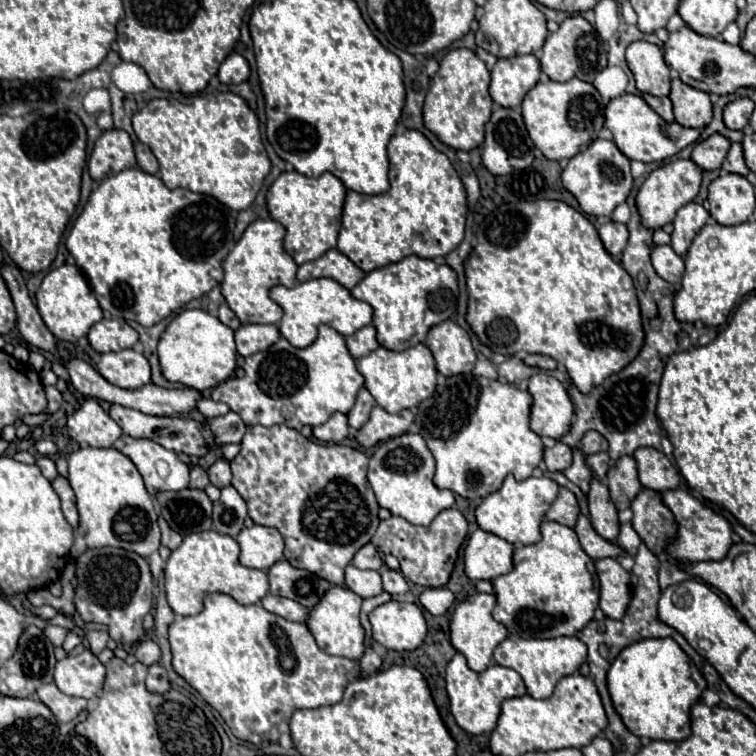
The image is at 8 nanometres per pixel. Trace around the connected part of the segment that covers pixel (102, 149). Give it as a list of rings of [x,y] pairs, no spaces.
[[[110,129],[96,139],[88,159],[88,173],[94,181],[102,181],[108,175],[116,175],[134,165],[136,157],[130,135],[120,129]]]

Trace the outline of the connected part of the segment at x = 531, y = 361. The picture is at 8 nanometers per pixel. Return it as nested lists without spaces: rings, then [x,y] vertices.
[[[524,355],[522,361],[526,365],[540,367],[540,369],[556,369],[556,361],[552,357],[546,357],[546,355]]]

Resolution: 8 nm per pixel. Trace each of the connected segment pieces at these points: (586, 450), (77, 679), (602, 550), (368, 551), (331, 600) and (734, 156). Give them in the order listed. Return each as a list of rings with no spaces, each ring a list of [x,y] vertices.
[[[586,431],[578,449],[584,453],[584,455],[590,455],[590,453],[598,453],[598,451],[606,451],[608,449],[608,441],[598,433],[598,431]]]
[[[86,649],[76,657],[66,657],[56,663],[54,683],[70,697],[94,699],[104,683],[104,665]]]
[[[580,515],[576,525],[574,525],[574,531],[578,535],[578,541],[582,545],[582,549],[592,557],[592,559],[604,559],[604,557],[614,557],[616,553],[620,553],[622,549],[618,545],[612,545],[608,541],[604,541],[590,525],[590,521]]]
[[[366,543],[362,549],[356,551],[352,565],[358,569],[380,569],[382,567],[382,557],[376,551],[376,547],[372,543]]]
[[[330,587],[322,599],[308,611],[306,625],[314,635],[318,647],[330,655],[340,655],[348,659],[360,659],[364,653],[364,629],[360,625],[360,603],[362,599],[344,589],[344,587]]]
[[[732,143],[724,163],[722,163],[722,169],[728,171],[728,173],[736,173],[736,175],[748,175],[748,167],[744,167],[744,157],[742,157],[742,147],[740,143]]]

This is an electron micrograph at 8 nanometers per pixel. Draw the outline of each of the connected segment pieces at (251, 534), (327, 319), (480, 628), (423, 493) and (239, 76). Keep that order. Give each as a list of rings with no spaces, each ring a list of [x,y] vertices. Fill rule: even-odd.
[[[264,525],[244,527],[238,533],[236,541],[240,545],[240,563],[246,567],[266,571],[272,563],[284,557],[282,535],[272,527],[264,527]]]
[[[326,277],[310,279],[290,289],[284,285],[276,285],[274,289],[270,289],[270,299],[282,307],[284,315],[278,323],[278,331],[294,347],[308,347],[316,339],[318,325],[322,323],[346,337],[356,333],[360,327],[366,327],[372,321],[372,307],[368,303],[354,299],[348,289],[344,289],[334,279],[326,279]]]
[[[476,593],[476,595],[470,595],[468,599],[464,599],[462,603],[458,603],[454,607],[454,613],[450,617],[450,643],[456,651],[460,651],[466,661],[468,661],[468,667],[472,671],[484,671],[490,661],[492,661],[492,651],[496,649],[498,643],[502,643],[506,639],[506,629],[504,625],[496,623],[490,615],[492,607],[496,603],[496,597],[494,595],[488,595],[488,593]]]
[[[404,433],[400,437],[388,439],[380,443],[370,457],[368,467],[368,481],[372,485],[372,491],[376,495],[376,501],[380,507],[388,509],[392,515],[404,517],[412,525],[430,525],[434,517],[454,507],[454,493],[442,491],[432,483],[434,475],[434,459],[428,451],[424,439],[416,433]]]
[[[230,53],[222,65],[220,65],[220,71],[218,71],[218,79],[220,83],[224,85],[234,85],[234,83],[242,83],[248,79],[248,73],[250,73],[250,67],[248,67],[248,61],[238,55],[238,53]]]

